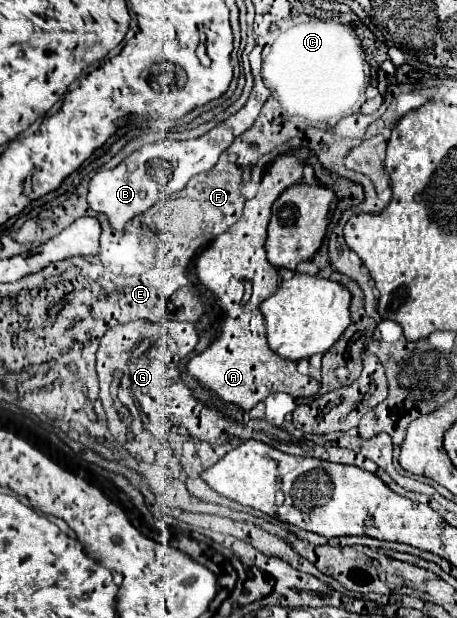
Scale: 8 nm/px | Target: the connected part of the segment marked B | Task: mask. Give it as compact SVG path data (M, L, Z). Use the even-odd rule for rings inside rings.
M253 47L249 53L253 77L255 77L255 87L253 93L247 101L247 105L229 121L223 121L209 133L197 137L197 139L187 139L187 141L159 141L153 145L143 145L139 151L131 153L121 165L117 165L111 171L99 171L91 183L89 183L89 193L87 201L89 207L97 213L103 213L109 219L109 225L123 233L127 221L131 221L135 215L145 213L151 209L157 201L165 201L169 195L181 191L187 181L203 171L209 171L217 165L219 155L239 137L243 135L249 127L253 127L263 103L269 97L269 89L263 85L261 79L261 47Z

